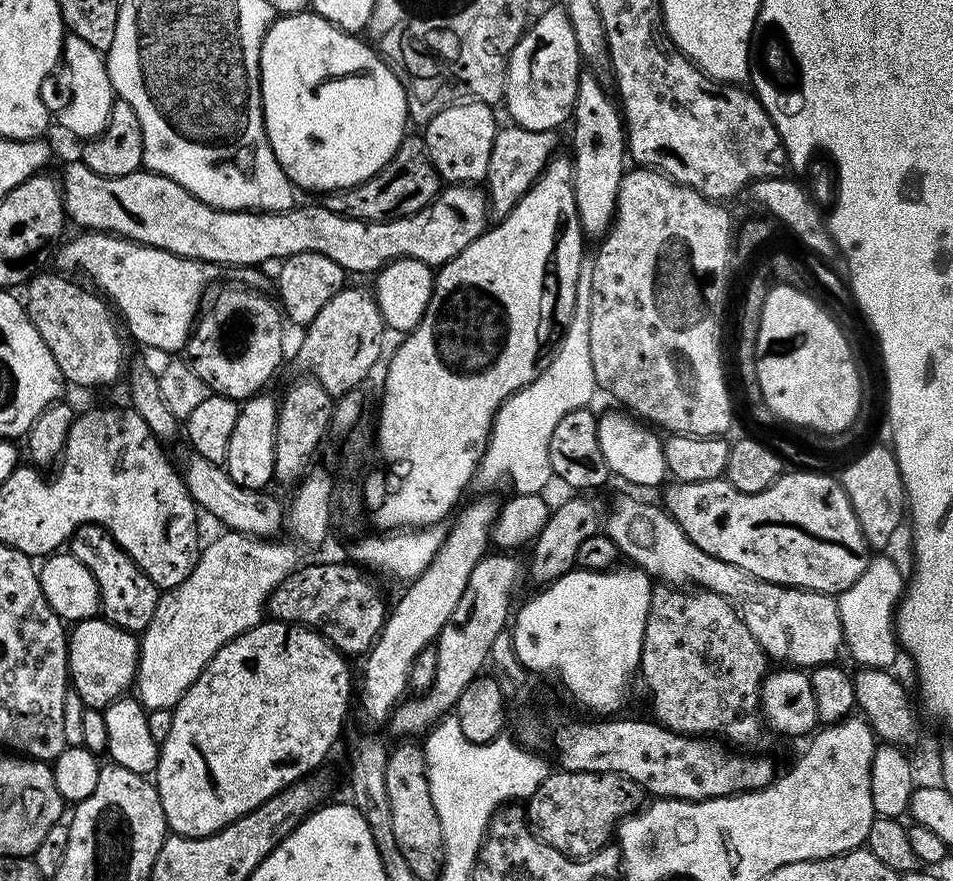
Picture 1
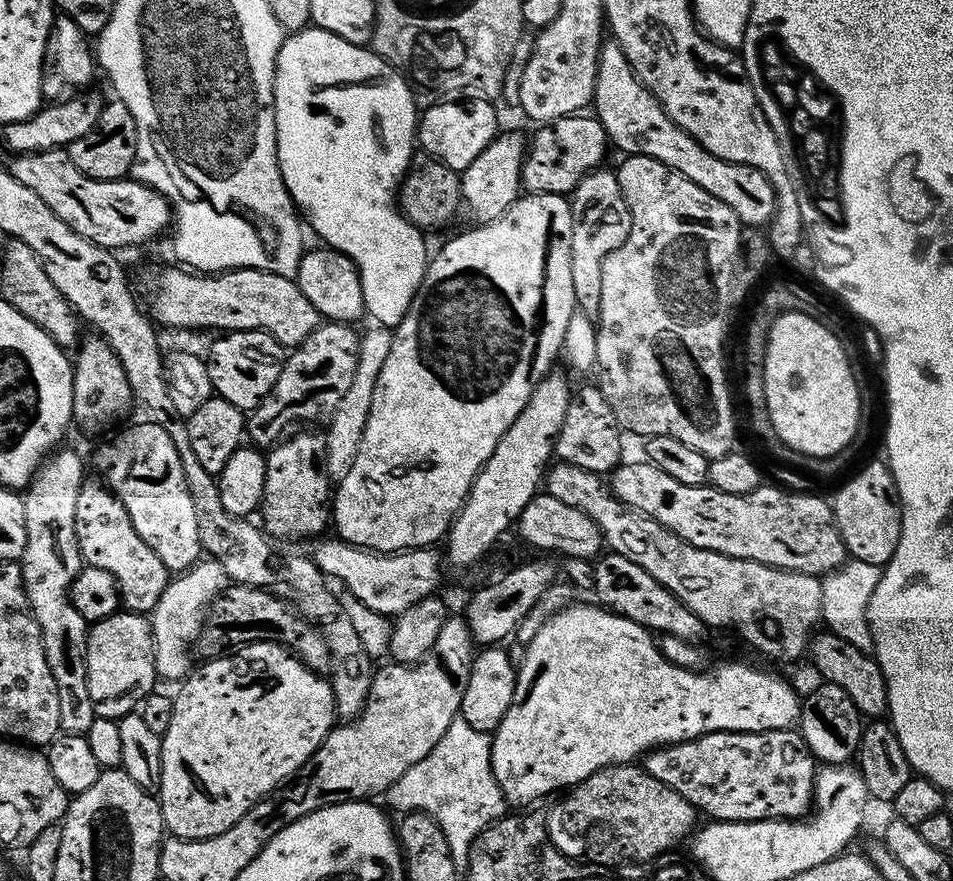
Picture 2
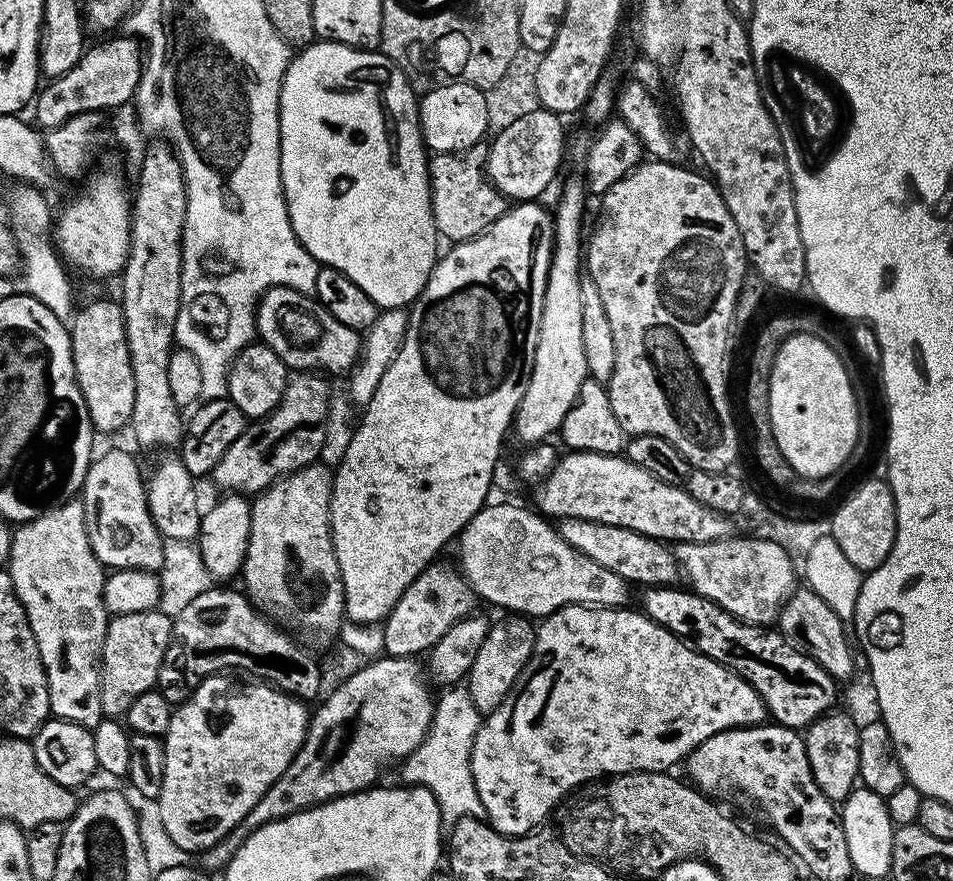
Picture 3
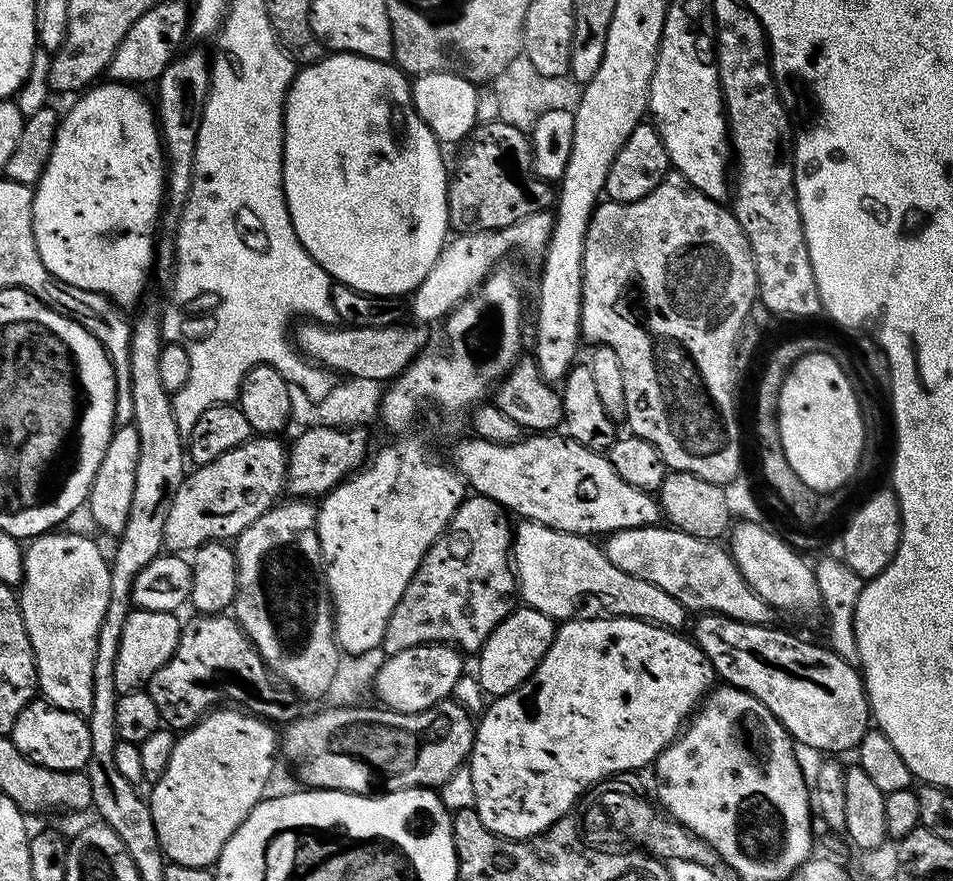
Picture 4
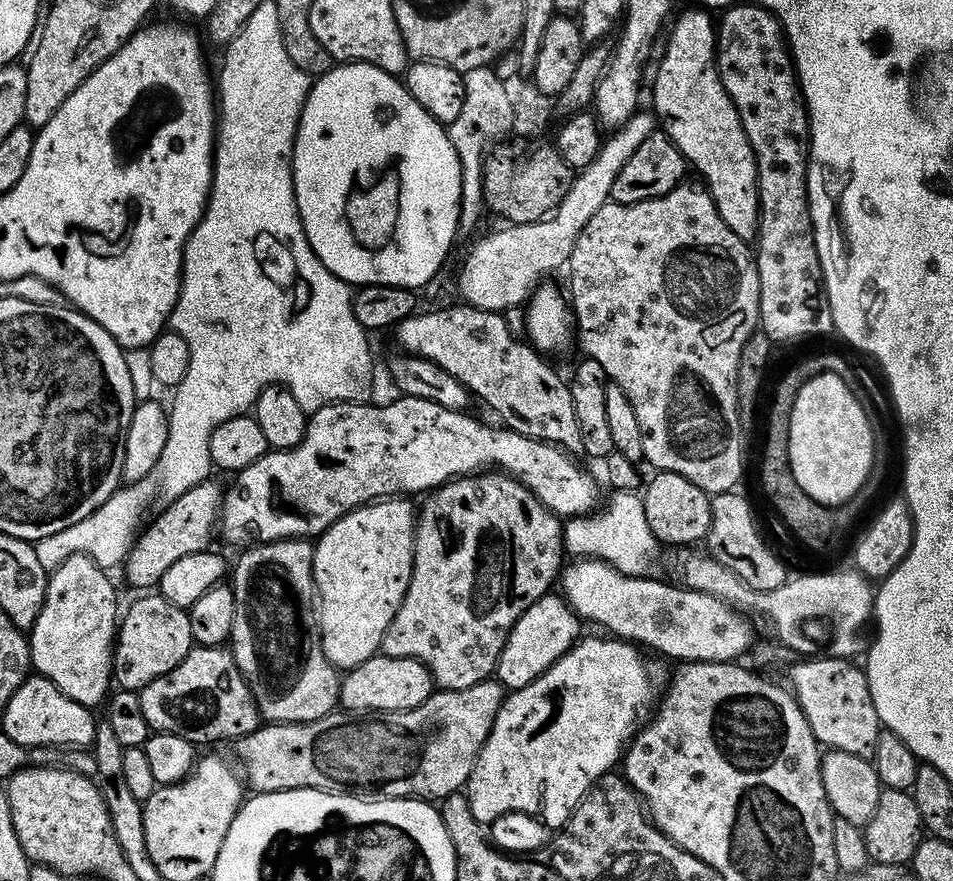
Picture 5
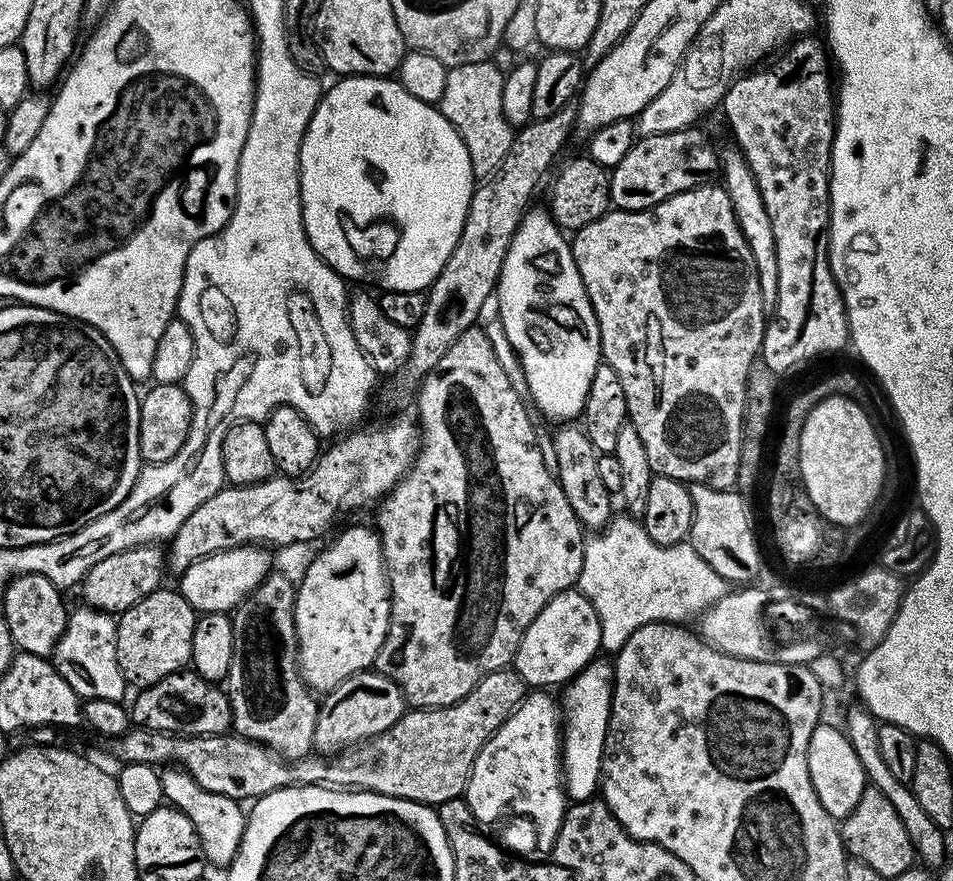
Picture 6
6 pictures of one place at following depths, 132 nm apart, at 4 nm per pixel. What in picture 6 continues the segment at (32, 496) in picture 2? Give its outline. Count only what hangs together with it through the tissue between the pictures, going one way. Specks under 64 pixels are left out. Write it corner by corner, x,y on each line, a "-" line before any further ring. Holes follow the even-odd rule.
87,606
73,607
68,614
68,625
50,659
56,665
58,674
70,682
77,696
90,698
110,698
123,701
126,681
118,666
116,649
117,617
107,612
99,612

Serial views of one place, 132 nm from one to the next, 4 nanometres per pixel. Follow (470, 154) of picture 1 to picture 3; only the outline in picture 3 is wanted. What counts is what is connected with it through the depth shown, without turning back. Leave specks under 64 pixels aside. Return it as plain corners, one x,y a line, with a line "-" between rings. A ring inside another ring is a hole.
449,82
429,87
425,96
421,95
418,100
420,110
420,135
424,137
424,147
429,153
439,154
451,152
453,154
467,153
467,148
472,148
484,135
487,137
490,132
487,118
486,96
481,89
473,84
461,84

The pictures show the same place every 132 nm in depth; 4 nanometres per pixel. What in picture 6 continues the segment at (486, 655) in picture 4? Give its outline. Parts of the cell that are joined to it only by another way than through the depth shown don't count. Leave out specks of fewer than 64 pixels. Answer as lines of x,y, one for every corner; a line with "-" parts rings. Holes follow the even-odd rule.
563,592
542,606
542,614
538,614
538,618
530,622
526,634
522,634
514,661
516,673
532,690
548,690
551,684
567,685
587,664
597,659
601,640
602,626
598,614
583,592

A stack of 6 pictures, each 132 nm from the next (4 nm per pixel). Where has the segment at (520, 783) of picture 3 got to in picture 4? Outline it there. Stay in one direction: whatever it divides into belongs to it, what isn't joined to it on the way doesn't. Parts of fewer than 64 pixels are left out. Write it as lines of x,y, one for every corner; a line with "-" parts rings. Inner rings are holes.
594,616
563,621
556,629
550,650
546,650
542,662
533,670
530,679
519,684
510,694
495,697
485,707
475,725
476,738
472,742
472,754
466,766
470,770
470,778
474,778
474,807
478,818
482,818
482,826
486,826
486,830
494,834
506,837
507,840
530,840
533,836
539,836
546,831
554,822
569,815
573,811
576,799
595,780
600,780
603,776
612,776
615,772
628,774
633,770
640,770
636,768
646,767
647,764
649,767
660,755
660,751
680,735
686,721
714,684
712,664
705,658
700,645
689,637
688,641
680,635
684,634
648,623
647,620
633,620
631,616

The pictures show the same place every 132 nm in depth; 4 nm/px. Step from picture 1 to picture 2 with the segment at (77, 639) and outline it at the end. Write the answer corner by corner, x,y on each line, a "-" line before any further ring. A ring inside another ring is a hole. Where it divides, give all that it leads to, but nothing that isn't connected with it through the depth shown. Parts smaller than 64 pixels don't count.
117,610
113,616
107,616
101,620
95,621
88,629
88,645
86,646
86,687
90,690
90,702
94,706
94,714
102,718
110,718
114,721
119,721
124,716
137,711
140,703
150,695
157,687
158,677
156,675
156,642
155,636
152,633
152,621
147,615
138,612
129,612
127,610

